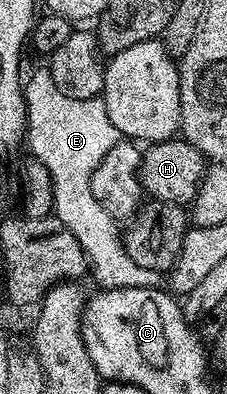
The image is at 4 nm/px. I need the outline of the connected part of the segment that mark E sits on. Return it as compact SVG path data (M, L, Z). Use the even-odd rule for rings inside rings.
M45 67L24 78L23 92L27 149L29 145L33 152L30 153L32 160L41 163L49 172L55 216L82 245L91 277L98 281L101 289L158 288L163 281L162 274L154 269L139 267L139 263L125 253L118 222L107 215L107 211L95 203L95 195L91 195L91 175L95 167L99 167L103 155L107 155L107 151L111 151L119 140L117 128L107 115L104 100L101 97L71 99L71 95L63 95Z

